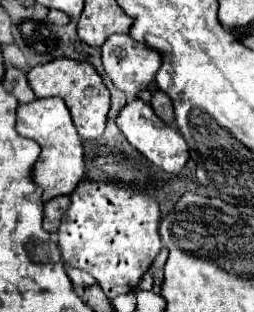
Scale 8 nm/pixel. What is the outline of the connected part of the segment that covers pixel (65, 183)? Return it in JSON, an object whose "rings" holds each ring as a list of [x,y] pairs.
{"rings":[[[36,98],[28,104],[18,104],[16,132],[24,138],[36,140],[42,148],[32,168],[32,180],[42,188],[42,202],[52,200],[52,196],[70,194],[84,178],[84,148],[66,104],[60,98]]]}

